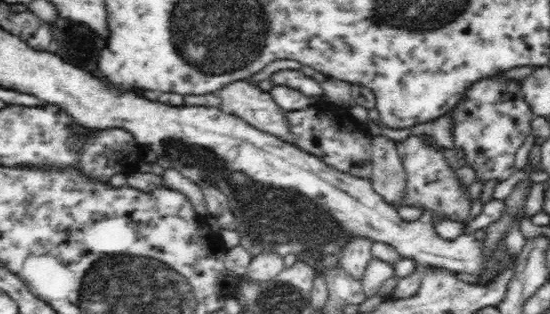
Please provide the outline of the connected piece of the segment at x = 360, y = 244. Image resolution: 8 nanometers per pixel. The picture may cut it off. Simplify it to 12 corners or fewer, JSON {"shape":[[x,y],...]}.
{"shape":[[357,236],[339,253],[340,266],[363,278],[372,240]]}

